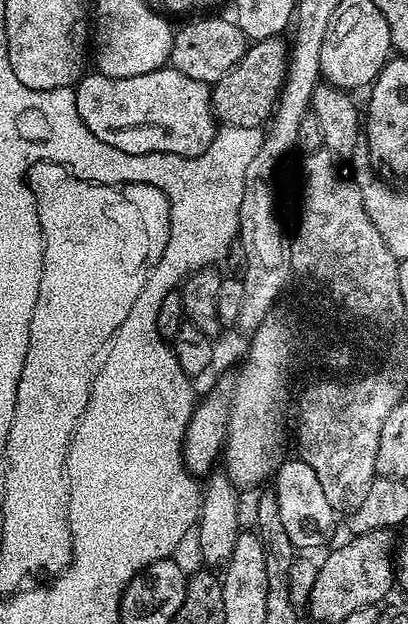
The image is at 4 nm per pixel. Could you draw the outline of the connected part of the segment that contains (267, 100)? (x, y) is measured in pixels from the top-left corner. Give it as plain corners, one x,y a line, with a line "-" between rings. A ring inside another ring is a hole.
280,36
249,43
248,49
237,64
223,78
211,85
213,117
221,125
230,128
263,129
269,123
284,87
289,59
289,41

